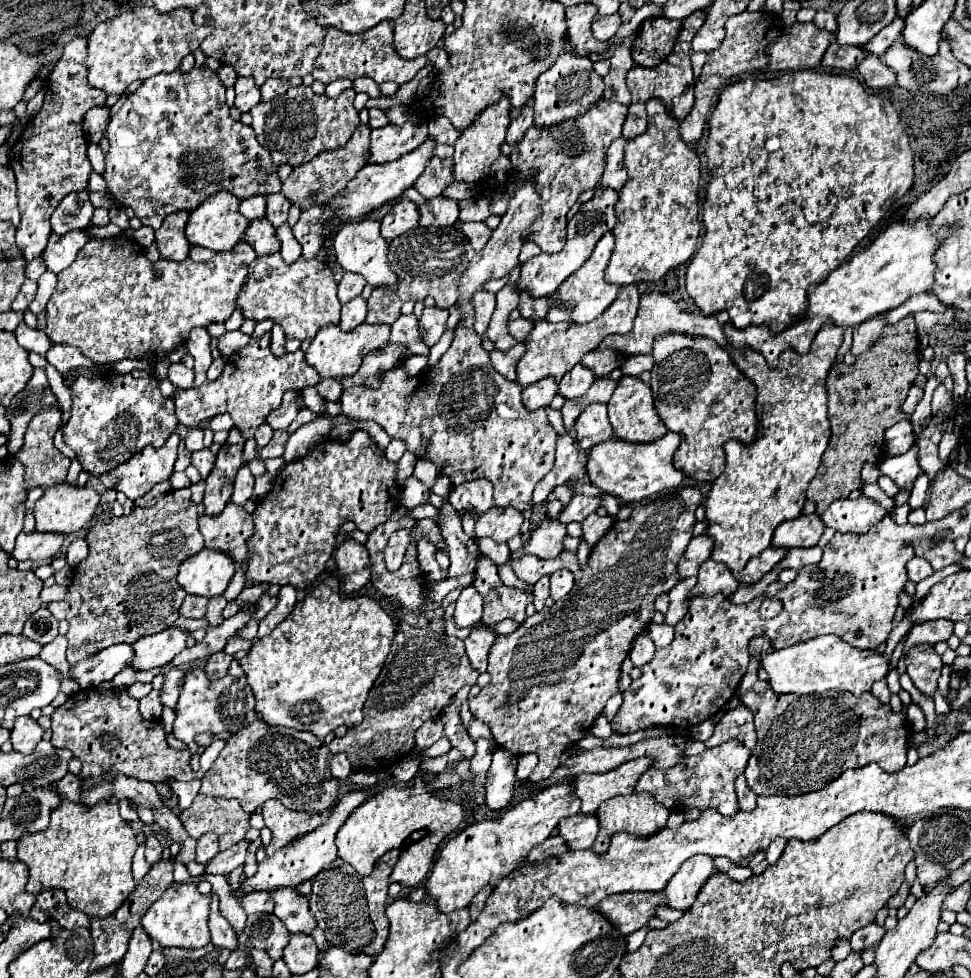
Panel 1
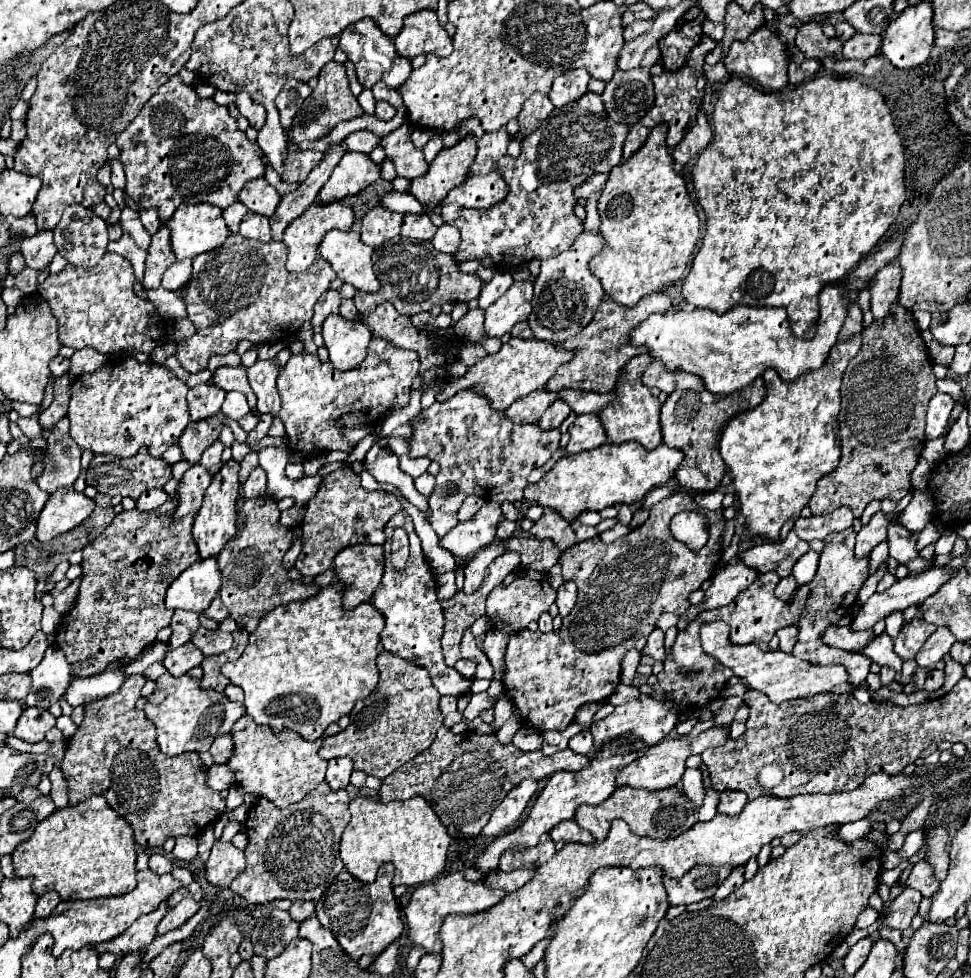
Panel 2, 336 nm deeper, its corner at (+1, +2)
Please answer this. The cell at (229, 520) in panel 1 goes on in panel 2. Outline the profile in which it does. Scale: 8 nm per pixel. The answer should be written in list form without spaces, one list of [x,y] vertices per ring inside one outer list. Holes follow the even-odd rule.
[[[256,497],[246,499],[242,513],[246,515],[244,531],[226,543],[224,551],[218,555],[218,569],[222,573],[220,597],[226,605],[230,617],[238,623],[240,629],[252,633],[268,611],[290,601],[302,601],[310,595],[316,595],[318,585],[306,585],[300,581],[288,579],[288,569],[282,565],[284,553],[292,545],[292,529],[280,525],[280,509],[274,497]]]

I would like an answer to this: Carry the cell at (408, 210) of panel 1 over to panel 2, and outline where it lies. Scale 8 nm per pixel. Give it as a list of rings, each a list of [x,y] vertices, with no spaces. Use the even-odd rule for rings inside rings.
[[[382,205],[370,209],[362,217],[362,241],[370,247],[380,247],[382,243],[400,233],[402,219],[404,219],[402,213],[388,211]]]

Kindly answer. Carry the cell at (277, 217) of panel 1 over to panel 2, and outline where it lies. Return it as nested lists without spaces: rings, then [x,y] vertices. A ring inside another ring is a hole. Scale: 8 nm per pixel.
[[[258,177],[244,185],[244,189],[238,193],[238,201],[244,203],[248,211],[254,211],[264,217],[272,217],[274,209],[278,207],[280,195],[264,177]]]

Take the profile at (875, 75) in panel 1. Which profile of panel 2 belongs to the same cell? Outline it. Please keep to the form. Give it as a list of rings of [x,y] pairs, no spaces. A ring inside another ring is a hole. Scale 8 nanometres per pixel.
[[[804,23],[798,29],[796,35],[796,47],[810,59],[822,59],[826,55],[836,55],[842,59],[842,41],[840,39],[828,39],[822,31],[820,23]]]

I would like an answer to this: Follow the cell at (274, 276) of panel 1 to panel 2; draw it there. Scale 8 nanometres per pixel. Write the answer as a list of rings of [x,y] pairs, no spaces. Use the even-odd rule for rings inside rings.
[[[230,235],[222,247],[196,255],[192,259],[192,275],[186,285],[186,295],[182,295],[186,303],[188,319],[194,323],[196,333],[188,339],[178,341],[176,359],[188,373],[200,373],[208,367],[208,359],[212,355],[228,355],[236,351],[238,343],[248,339],[256,345],[278,341],[278,333],[296,333],[304,321],[312,319],[312,309],[322,293],[328,291],[330,281],[336,279],[334,269],[330,269],[328,261],[316,259],[310,269],[302,273],[288,273],[286,267],[286,245],[282,241],[260,243],[254,239],[246,239],[242,235]]]

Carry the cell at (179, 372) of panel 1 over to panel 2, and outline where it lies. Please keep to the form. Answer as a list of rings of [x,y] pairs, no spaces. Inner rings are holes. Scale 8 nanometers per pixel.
[[[220,367],[214,373],[214,385],[224,389],[224,391],[240,391],[246,395],[248,405],[254,409],[256,407],[256,393],[252,391],[246,369],[244,367]]]

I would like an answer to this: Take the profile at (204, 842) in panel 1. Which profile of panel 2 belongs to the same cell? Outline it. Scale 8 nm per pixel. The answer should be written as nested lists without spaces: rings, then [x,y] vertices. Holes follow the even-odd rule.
[[[216,841],[206,861],[206,879],[214,887],[230,887],[230,883],[246,869],[244,851],[232,843]]]

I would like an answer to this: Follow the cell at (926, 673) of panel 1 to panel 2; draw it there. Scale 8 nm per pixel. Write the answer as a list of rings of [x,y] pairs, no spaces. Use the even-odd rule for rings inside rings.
[[[914,617],[912,621],[908,621],[898,637],[894,639],[894,653],[900,657],[900,659],[914,659],[916,653],[924,647],[926,639],[936,631],[936,625],[930,625],[926,623],[922,617]]]

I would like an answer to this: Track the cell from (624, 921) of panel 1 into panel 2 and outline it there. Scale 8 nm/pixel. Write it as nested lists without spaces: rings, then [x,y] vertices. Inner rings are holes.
[[[698,865],[684,873],[686,877],[682,879],[664,877],[666,891],[670,893],[670,905],[690,905],[694,901],[714,897],[716,889],[726,881],[732,869],[732,865]]]

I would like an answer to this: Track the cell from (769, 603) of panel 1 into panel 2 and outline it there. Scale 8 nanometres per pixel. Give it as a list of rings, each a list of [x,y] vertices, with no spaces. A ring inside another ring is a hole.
[[[788,625],[782,631],[778,631],[776,635],[780,639],[780,649],[786,651],[786,653],[792,653],[792,647],[794,647],[794,643],[798,639],[798,625]]]

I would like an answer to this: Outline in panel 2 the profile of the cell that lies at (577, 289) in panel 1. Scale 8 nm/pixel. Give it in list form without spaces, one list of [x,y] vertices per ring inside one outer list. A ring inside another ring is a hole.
[[[582,233],[582,237],[578,237],[568,251],[550,261],[542,261],[540,275],[534,283],[532,313],[528,317],[528,325],[536,339],[562,343],[564,339],[580,333],[590,323],[600,301],[604,299],[604,289],[602,283],[590,273],[588,261],[594,257],[594,253],[602,251],[602,245],[602,237],[594,233]]]

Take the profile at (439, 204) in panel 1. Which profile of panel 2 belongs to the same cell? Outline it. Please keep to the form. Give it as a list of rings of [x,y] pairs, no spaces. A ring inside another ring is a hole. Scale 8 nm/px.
[[[404,215],[404,225],[402,225],[402,235],[418,241],[430,241],[436,233],[436,225],[430,221],[428,215]]]

